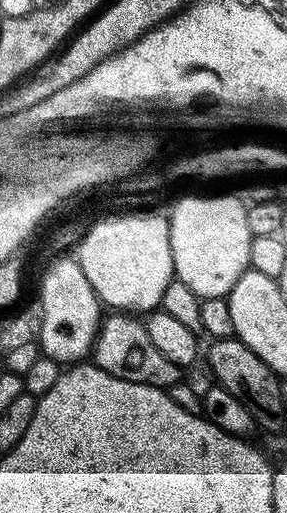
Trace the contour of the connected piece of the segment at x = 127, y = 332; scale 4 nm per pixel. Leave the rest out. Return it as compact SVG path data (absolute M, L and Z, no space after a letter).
M120 311L108 316L101 320L97 328L90 354L98 368L111 377L139 385L153 385L156 389L167 390L169 386L182 381L181 366L170 363L170 359L163 357L154 347L154 343L150 343L150 335L146 335L143 320Z

